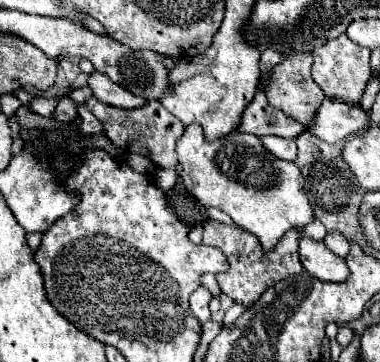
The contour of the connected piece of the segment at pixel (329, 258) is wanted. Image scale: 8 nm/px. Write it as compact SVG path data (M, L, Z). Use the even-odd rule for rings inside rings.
M300 238L300 262L306 272L322 282L346 282L350 270L344 258L336 256L324 242L314 242L310 238Z

